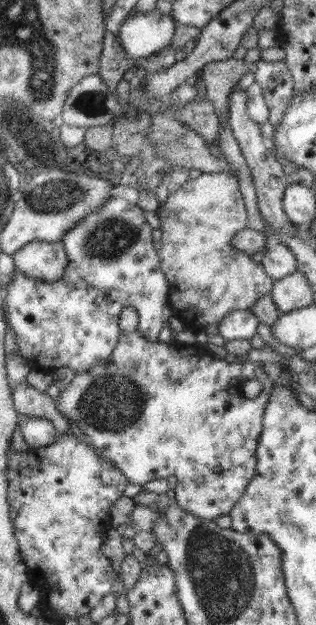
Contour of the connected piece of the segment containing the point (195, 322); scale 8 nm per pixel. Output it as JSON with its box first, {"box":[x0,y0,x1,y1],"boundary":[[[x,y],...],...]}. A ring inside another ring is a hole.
{"box":[157,172,276,331],"boundary":[[[212,172],[203,173],[195,179],[189,178],[189,180],[180,186],[178,190],[169,194],[166,203],[157,210],[157,214],[160,219],[160,229],[162,230],[162,247],[159,251],[161,270],[169,283],[169,301],[174,311],[173,315],[183,321],[186,329],[196,331],[211,323],[219,323],[228,312],[234,310],[250,310],[258,299],[262,299],[262,297],[271,297],[276,280],[272,280],[272,277],[264,271],[264,268],[262,268],[262,265],[259,263],[258,256],[244,254],[244,252],[240,252],[232,246],[232,239],[234,239],[236,233],[239,233],[242,229],[246,228],[246,221],[248,221],[245,203],[243,202],[237,177],[234,174],[229,174],[228,172]]]}

